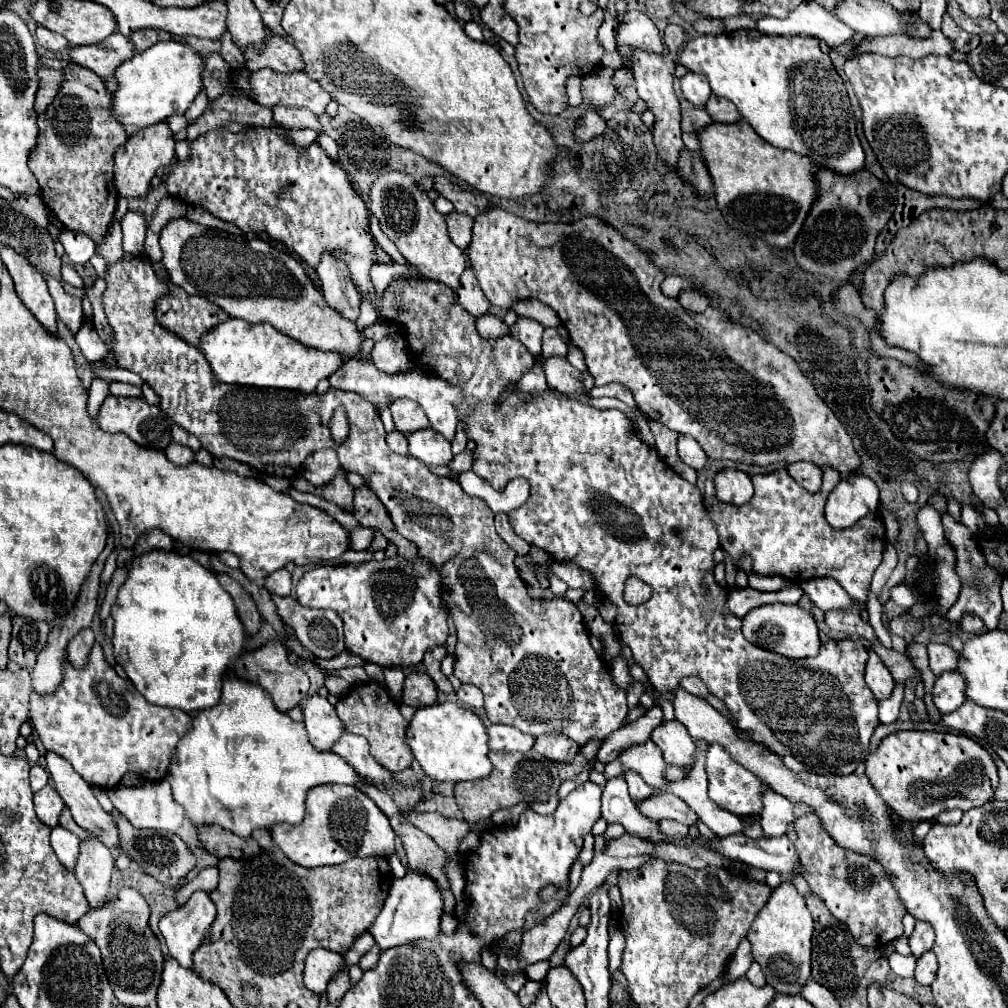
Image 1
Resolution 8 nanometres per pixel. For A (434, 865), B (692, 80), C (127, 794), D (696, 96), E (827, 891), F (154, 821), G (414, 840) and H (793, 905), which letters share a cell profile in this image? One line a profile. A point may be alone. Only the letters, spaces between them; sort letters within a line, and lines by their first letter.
A G
B D
C F
E
H

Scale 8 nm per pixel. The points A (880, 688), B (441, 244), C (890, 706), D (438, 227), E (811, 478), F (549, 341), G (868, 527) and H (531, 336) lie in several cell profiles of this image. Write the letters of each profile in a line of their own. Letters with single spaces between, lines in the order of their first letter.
A
B D
C
E
F
G
H

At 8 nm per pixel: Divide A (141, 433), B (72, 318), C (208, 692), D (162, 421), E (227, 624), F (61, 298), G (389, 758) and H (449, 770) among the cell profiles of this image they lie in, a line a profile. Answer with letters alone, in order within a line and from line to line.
A D
B F
C E
G
H

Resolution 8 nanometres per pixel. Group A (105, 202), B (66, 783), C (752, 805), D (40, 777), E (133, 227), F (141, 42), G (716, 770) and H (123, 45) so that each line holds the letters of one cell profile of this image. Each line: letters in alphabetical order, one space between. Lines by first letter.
A
B
C G
D
E
F
H

